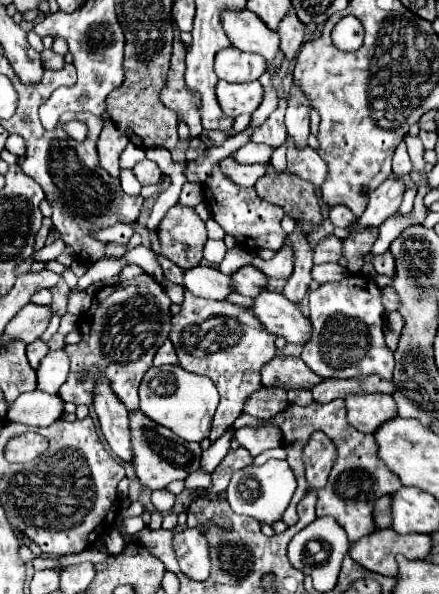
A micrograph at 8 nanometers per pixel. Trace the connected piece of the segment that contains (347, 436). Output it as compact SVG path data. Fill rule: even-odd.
M339 397L331 403L311 403L307 407L289 405L283 413L279 413L271 423L277 423L283 431L283 449L287 451L287 463L295 473L303 473L303 459L301 451L307 445L311 433L323 431L331 441L337 445L337 461L329 473L329 481L323 489L317 491L317 517L331 515L349 537L349 543L359 541L365 535L371 535L377 531L373 523L373 507L375 501L387 493L395 493L401 487L401 481L397 475L393 475L387 465L377 455L377 441L373 435L359 433L355 427L347 423L347 411L345 411L345 399Z

